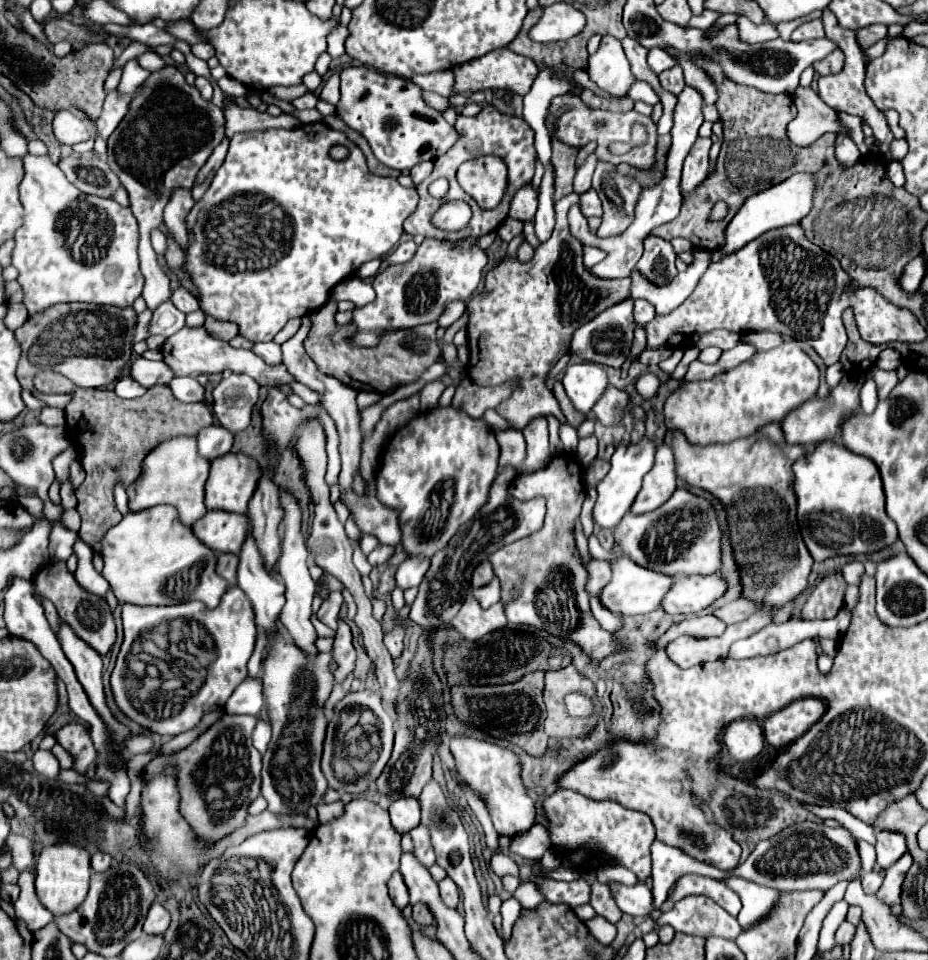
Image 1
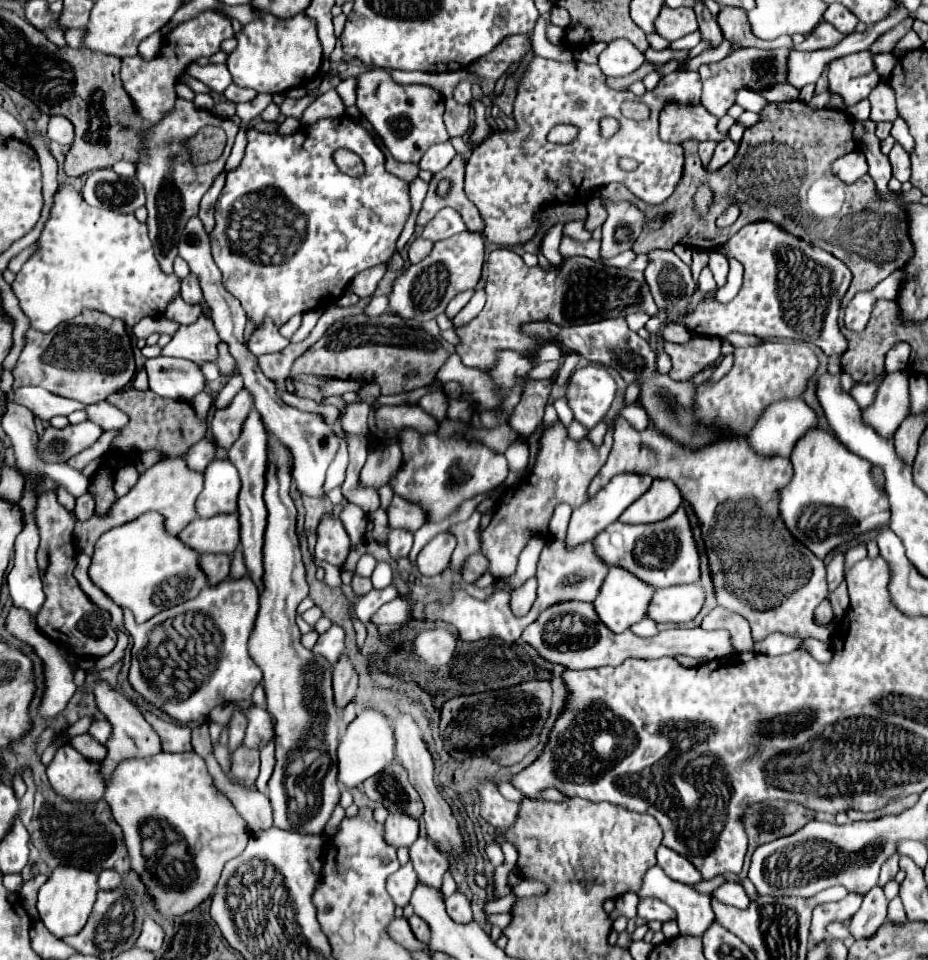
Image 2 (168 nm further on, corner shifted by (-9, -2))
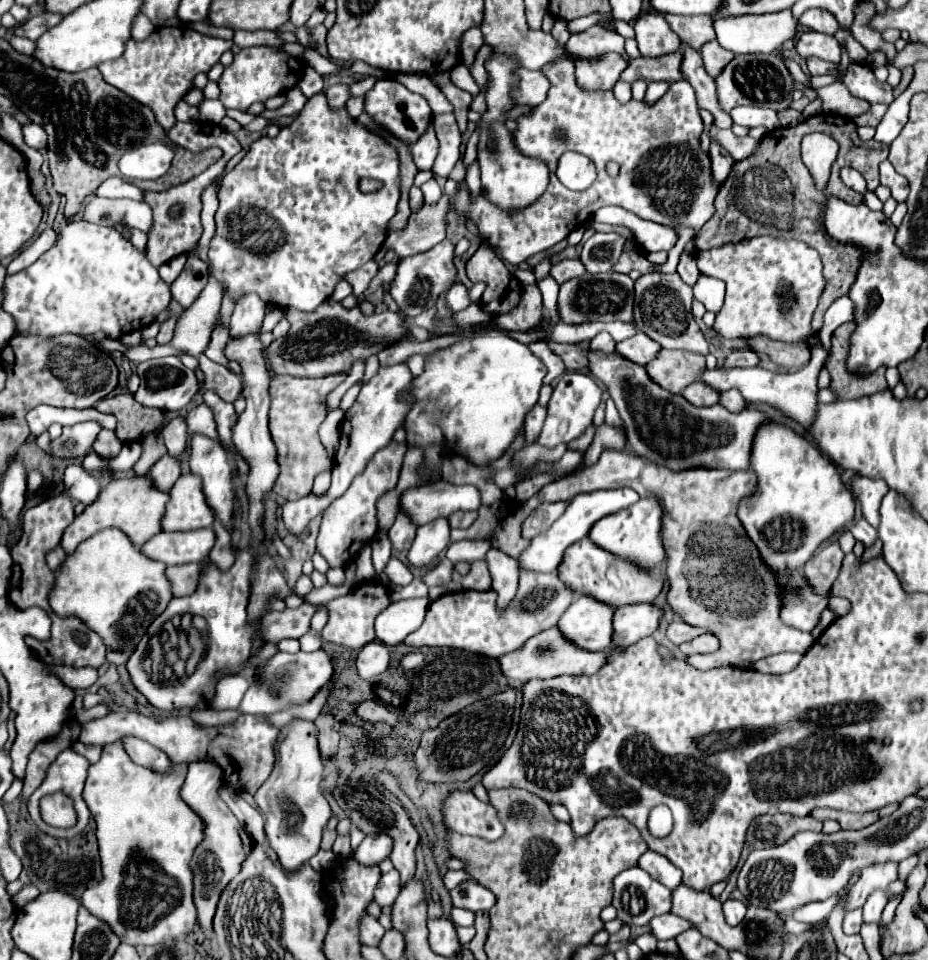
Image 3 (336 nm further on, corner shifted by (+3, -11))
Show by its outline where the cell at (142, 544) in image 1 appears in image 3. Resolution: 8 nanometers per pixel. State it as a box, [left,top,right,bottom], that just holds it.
[48,529,172,653]

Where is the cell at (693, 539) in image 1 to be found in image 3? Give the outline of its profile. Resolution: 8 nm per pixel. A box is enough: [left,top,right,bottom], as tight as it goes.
[558,539,664,607]

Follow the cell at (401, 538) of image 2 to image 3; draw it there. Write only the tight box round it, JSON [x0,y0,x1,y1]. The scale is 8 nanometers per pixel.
[388,511,416,551]

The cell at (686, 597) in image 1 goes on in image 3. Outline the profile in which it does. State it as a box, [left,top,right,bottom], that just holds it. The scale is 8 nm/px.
[612,603,662,647]

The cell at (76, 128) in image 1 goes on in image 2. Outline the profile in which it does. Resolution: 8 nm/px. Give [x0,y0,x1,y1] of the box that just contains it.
[48,116,74,146]

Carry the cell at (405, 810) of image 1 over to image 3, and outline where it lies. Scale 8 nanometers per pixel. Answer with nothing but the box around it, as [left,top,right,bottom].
[352,833,392,865]

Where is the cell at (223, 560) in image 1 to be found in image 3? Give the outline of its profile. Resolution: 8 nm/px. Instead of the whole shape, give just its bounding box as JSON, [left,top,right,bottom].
[166,563,200,597]

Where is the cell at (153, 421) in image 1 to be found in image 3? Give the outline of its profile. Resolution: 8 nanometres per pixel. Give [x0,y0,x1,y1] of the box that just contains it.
[96,393,164,443]

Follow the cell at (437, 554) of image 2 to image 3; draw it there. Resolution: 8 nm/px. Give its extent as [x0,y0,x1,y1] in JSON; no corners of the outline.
[408,519,450,565]

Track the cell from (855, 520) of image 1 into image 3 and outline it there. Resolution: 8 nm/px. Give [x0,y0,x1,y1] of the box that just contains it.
[738,421,854,571]

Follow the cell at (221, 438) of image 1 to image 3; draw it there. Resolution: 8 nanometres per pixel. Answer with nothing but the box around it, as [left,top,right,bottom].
[148,455,180,491]

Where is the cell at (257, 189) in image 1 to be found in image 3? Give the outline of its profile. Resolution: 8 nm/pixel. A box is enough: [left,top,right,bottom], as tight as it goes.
[208,93,400,311]

